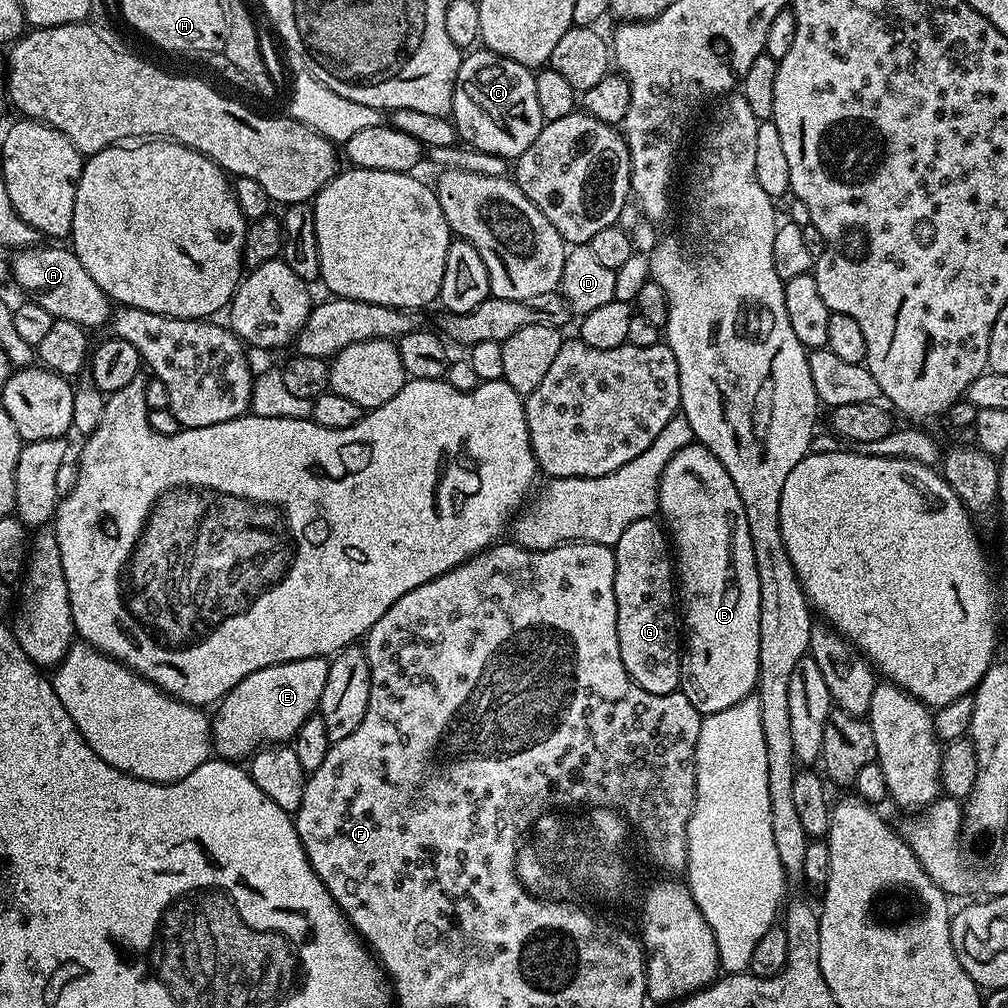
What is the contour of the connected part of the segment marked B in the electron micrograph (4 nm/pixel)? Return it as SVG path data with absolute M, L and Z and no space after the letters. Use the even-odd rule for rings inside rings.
M698 442L687 444L682 450L666 462L666 470L662 470L662 478L656 495L659 515L662 517L663 527L670 537L671 547L674 549L674 568L678 573L678 600L682 605L682 655L680 657L680 687L679 691L698 709L701 714L717 712L718 710L730 710L738 702L742 702L748 696L753 695L758 682L758 622L760 621L760 583L758 582L758 570L754 566L754 546L750 542L750 526L746 522L746 510L742 506L742 498L738 498L738 489L734 486L730 474L726 474L726 466L706 450Z

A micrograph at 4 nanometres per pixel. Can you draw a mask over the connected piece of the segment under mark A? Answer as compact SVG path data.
M52 242L42 244L21 248L13 255L16 256L12 260L13 278L32 295L29 297L34 298L34 303L42 306L42 310L50 310L53 320L81 324L86 330L100 328L103 324L105 327L114 308L108 296L98 286L98 282L94 282L94 278L86 274L86 266L78 262L71 247L57 246Z

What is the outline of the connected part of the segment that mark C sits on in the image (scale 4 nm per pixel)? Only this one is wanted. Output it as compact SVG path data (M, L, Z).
M487 50L469 51L460 62L450 113L457 137L471 149L477 148L486 154L502 156L509 162L515 161L517 156L530 150L530 142L538 138L546 123L542 118L542 110L538 110L538 94L534 90L535 81L533 69L525 64L519 64Z

